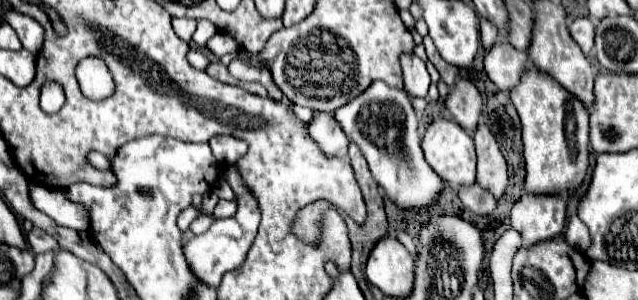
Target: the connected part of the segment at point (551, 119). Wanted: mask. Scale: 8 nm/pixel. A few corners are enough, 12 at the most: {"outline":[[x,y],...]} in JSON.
{"outline":[[529,66],[509,98],[525,190],[577,190],[589,166],[589,110]]}

